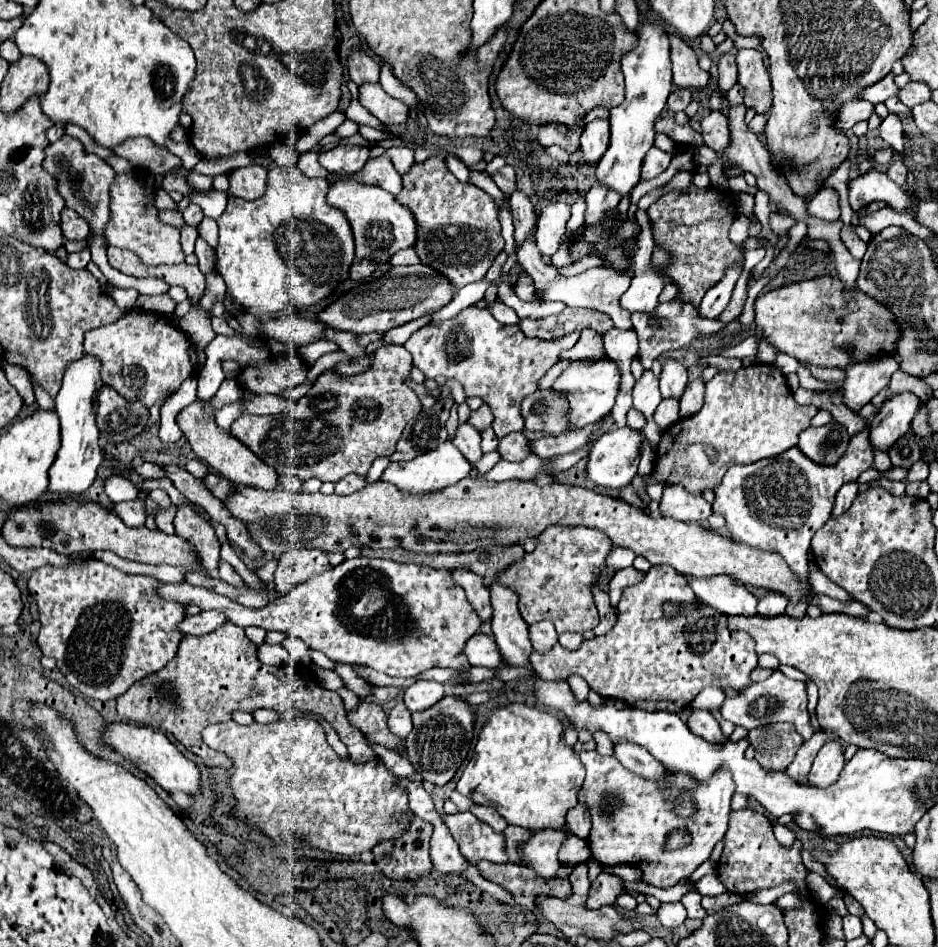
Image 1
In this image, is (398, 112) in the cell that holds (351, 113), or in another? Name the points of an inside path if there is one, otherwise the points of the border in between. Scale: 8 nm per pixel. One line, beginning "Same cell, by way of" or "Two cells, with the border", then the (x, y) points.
Two cells, with the border (359, 85), (358, 101), (375, 118), (378, 118), (378, 121), (384, 125), (385, 129)

